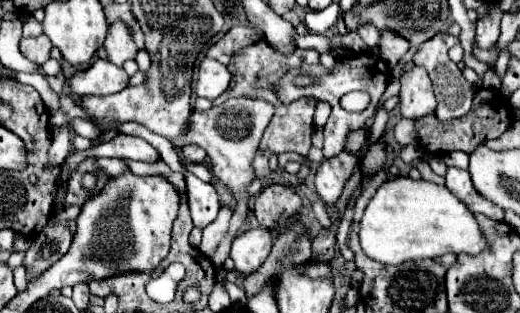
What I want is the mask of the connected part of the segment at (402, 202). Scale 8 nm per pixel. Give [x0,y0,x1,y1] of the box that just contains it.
[359,175,487,265]

